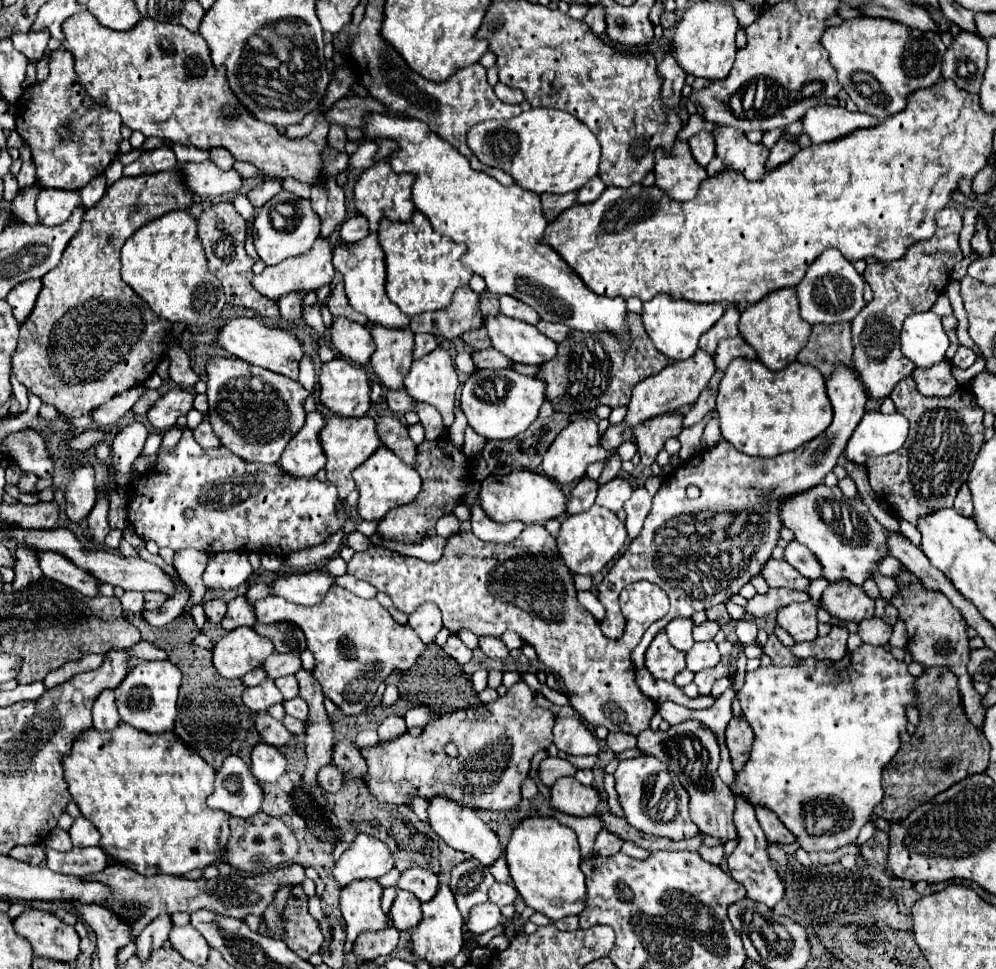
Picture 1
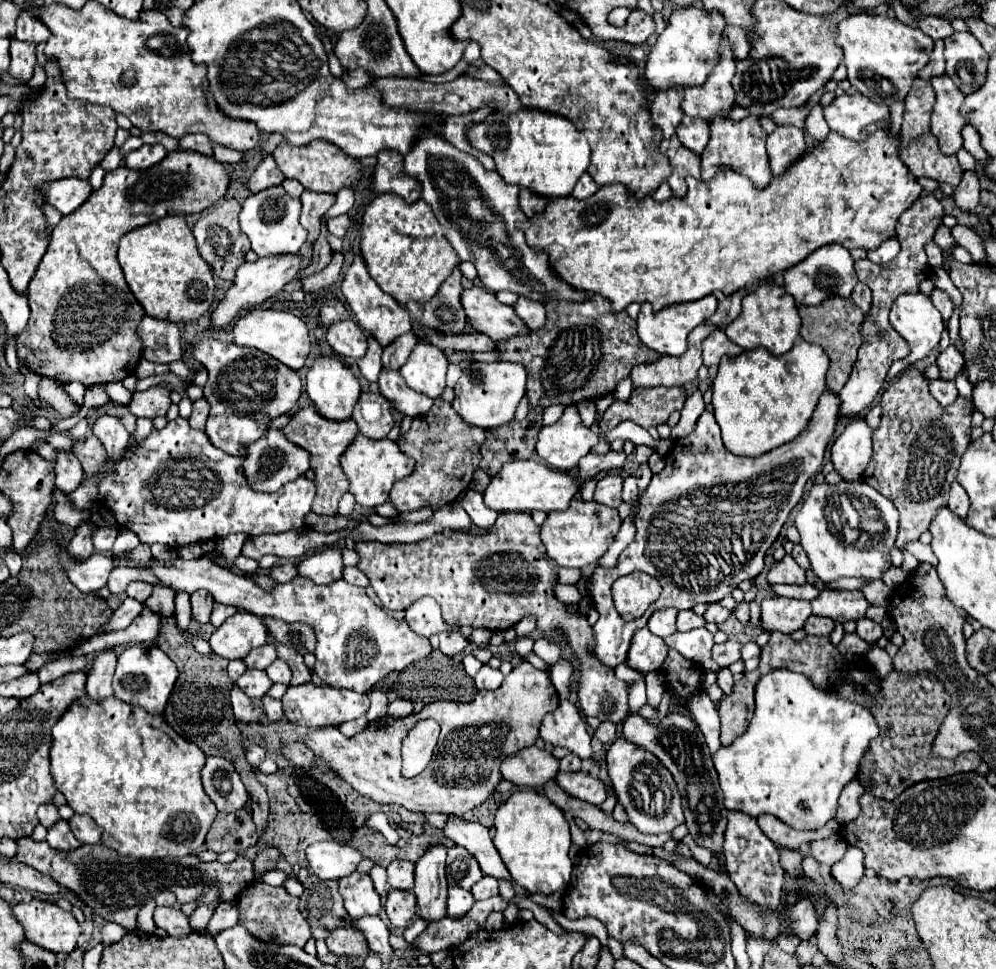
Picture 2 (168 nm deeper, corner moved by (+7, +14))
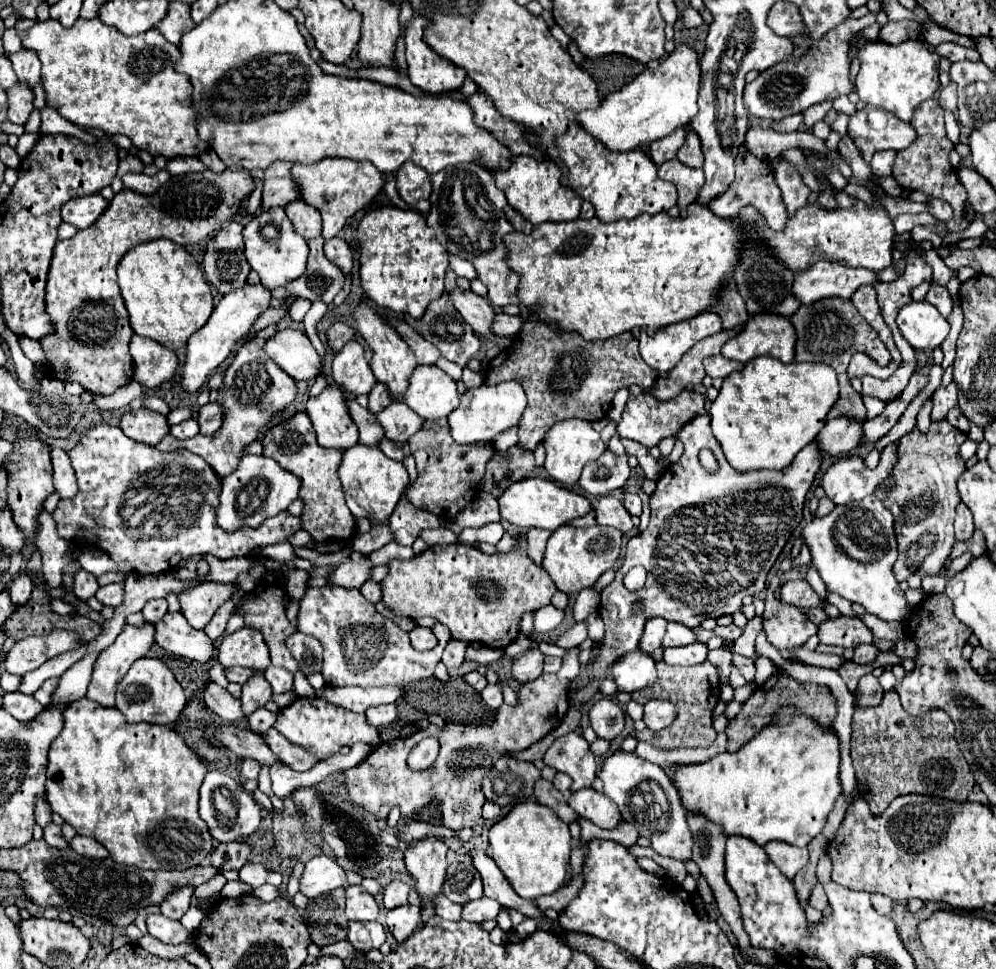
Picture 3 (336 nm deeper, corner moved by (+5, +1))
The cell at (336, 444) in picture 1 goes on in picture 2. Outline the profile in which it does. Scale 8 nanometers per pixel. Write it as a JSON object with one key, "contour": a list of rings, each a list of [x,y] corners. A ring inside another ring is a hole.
{"contour":[[[305,406],[305,408],[297,410],[291,416],[289,424],[283,428],[285,438],[289,442],[293,442],[295,446],[307,450],[311,456],[311,470],[315,472],[315,488],[317,488],[317,494],[313,500],[315,514],[323,514],[323,516],[337,514],[337,504],[349,486],[349,480],[345,478],[343,470],[341,470],[339,456],[353,442],[357,432],[359,430],[357,430],[357,426],[353,426],[353,420],[349,420],[349,422],[325,422],[325,418],[321,418],[313,406]]]}

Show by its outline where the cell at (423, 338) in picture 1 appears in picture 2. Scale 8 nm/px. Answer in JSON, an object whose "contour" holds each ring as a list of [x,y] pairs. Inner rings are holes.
{"contour":[[[407,332],[407,334],[403,334],[401,338],[397,338],[389,348],[383,350],[383,360],[381,360],[383,368],[399,370],[399,368],[405,364],[407,356],[411,354],[411,350],[413,350],[415,344],[417,344],[415,332]]]}

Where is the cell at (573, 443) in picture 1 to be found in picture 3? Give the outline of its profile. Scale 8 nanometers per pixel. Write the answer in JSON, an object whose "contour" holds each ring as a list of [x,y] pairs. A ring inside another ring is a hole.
{"contour":[[[567,419],[567,421],[555,423],[555,427],[549,429],[549,433],[545,435],[545,449],[547,449],[547,457],[545,457],[547,475],[557,483],[571,487],[579,481],[581,469],[587,463],[599,459],[599,455],[605,451],[605,445],[599,433],[591,427],[591,423],[583,419]]]}

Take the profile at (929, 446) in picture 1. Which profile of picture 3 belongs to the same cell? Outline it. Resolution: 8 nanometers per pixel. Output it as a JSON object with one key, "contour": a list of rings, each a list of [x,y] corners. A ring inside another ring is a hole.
{"contour":[[[933,421],[927,433],[915,427],[911,433],[895,441],[897,463],[891,475],[895,485],[879,485],[875,495],[895,517],[899,559],[893,567],[893,573],[897,581],[905,581],[909,575],[937,575],[951,555],[955,543],[955,505],[961,501],[957,479],[965,471],[965,461],[959,455],[959,447],[965,439],[967,435],[955,431],[955,427],[951,427],[947,421]]]}

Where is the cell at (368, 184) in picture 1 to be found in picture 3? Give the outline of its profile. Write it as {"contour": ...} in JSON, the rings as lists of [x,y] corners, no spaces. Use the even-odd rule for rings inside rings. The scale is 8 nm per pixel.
{"contour":[[[403,163],[403,167],[399,167],[399,171],[395,173],[395,179],[397,179],[397,191],[403,197],[403,201],[411,209],[427,213],[431,193],[429,173],[423,171],[421,167],[415,167],[413,163]]]}

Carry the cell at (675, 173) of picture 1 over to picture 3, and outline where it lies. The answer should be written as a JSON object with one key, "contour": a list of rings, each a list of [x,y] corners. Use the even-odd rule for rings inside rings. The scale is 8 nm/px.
{"contour":[[[671,159],[659,167],[659,177],[675,183],[679,195],[677,205],[681,209],[681,215],[685,215],[687,203],[695,201],[699,197],[699,187],[703,187],[703,169],[691,169],[677,159]]]}

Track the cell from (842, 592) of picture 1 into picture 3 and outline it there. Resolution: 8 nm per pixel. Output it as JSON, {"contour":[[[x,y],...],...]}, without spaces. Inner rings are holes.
{"contour":[[[837,617],[825,619],[817,631],[821,643],[841,645],[841,647],[857,647],[859,643],[873,643],[871,629],[859,617]]]}

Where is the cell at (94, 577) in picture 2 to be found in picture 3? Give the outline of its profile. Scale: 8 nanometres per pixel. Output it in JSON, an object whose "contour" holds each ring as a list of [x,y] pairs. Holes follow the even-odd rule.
{"contour":[[[103,585],[103,587],[99,587],[99,591],[95,593],[95,597],[103,605],[117,607],[123,601],[123,587],[121,585]]]}

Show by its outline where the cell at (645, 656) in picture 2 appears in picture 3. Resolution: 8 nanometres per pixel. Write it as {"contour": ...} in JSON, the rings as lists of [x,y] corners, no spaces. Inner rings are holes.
{"contour":[[[631,651],[631,655],[623,655],[613,663],[611,675],[619,687],[619,691],[639,691],[651,687],[657,679],[657,663],[645,651]]]}

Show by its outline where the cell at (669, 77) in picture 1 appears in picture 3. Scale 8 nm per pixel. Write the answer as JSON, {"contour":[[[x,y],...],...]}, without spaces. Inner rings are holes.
{"contour":[[[679,129],[679,131],[673,131],[671,135],[667,135],[667,139],[659,139],[659,143],[651,143],[651,147],[649,147],[649,157],[651,157],[657,165],[661,165],[663,161],[673,159],[673,157],[677,155],[679,147],[681,147],[683,141],[685,141],[685,135],[687,135],[687,131],[685,131],[685,129]]]}

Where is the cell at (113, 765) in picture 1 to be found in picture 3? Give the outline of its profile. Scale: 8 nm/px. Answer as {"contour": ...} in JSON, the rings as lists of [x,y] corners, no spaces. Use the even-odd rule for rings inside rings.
{"contour":[[[79,699],[79,701],[73,701],[71,705],[67,705],[67,709],[63,711],[63,721],[65,723],[63,723],[61,733],[55,737],[55,741],[49,747],[49,763],[47,763],[47,783],[45,783],[45,789],[47,789],[47,801],[49,801],[51,809],[55,813],[59,813],[65,819],[65,823],[75,827],[75,831],[79,835],[95,837],[109,851],[111,859],[115,859],[117,863],[135,865],[139,869],[155,869],[155,871],[157,869],[163,869],[163,871],[169,871],[169,869],[185,871],[187,867],[201,865],[203,859],[213,851],[211,833],[207,831],[207,825],[203,823],[203,819],[199,817],[199,811],[197,811],[199,787],[201,787],[201,781],[203,781],[203,777],[207,773],[207,767],[205,767],[205,763],[197,755],[193,755],[187,749],[187,745],[173,731],[173,727],[169,727],[169,725],[153,725],[153,723],[127,723],[125,715],[119,713],[115,707],[103,707],[99,703],[91,703],[89,699]]]}

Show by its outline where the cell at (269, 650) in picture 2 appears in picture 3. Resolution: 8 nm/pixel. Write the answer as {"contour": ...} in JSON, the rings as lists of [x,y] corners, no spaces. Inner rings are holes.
{"contour":[[[229,667],[225,673],[227,673],[227,679],[229,681],[235,681],[235,683],[241,683],[243,685],[255,671],[253,669],[247,669],[247,667]]]}

